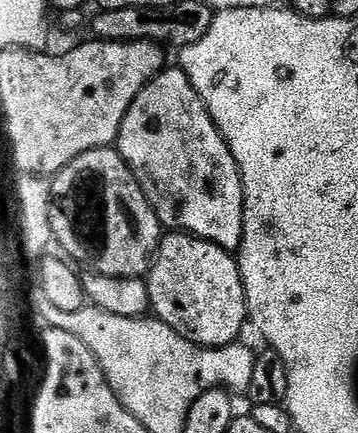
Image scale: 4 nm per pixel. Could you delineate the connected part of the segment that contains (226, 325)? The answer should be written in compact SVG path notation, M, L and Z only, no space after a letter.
M185 233L163 234L162 242L158 244L158 254L150 264L146 284L150 294L150 311L160 322L176 329L176 333L197 347L226 347L230 343L239 342L241 335L238 334L242 326L248 323L246 294L237 258L220 245Z

